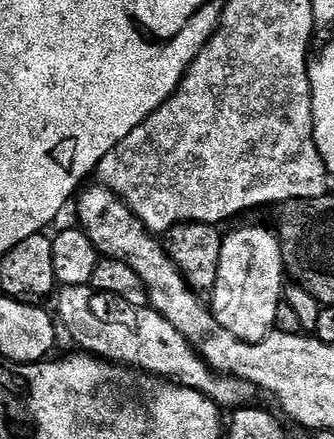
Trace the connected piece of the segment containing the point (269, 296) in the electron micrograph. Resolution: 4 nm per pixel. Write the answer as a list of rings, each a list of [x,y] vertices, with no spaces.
[[[250,224],[235,232],[226,232],[220,246],[220,270],[216,270],[216,286],[208,300],[216,322],[236,338],[259,344],[275,331],[277,306],[284,300],[282,244],[277,235],[266,228]]]

